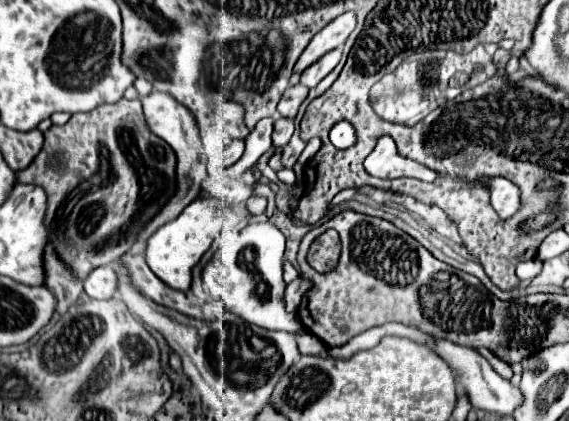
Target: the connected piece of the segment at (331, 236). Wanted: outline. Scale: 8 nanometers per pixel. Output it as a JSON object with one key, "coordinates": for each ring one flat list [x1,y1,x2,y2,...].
{"coordinates":[[328,229,320,237,316,237,314,243,310,245,308,263,318,273,334,271,334,267,338,265,338,259,340,259,340,250,341,244,338,233,334,229]]}

